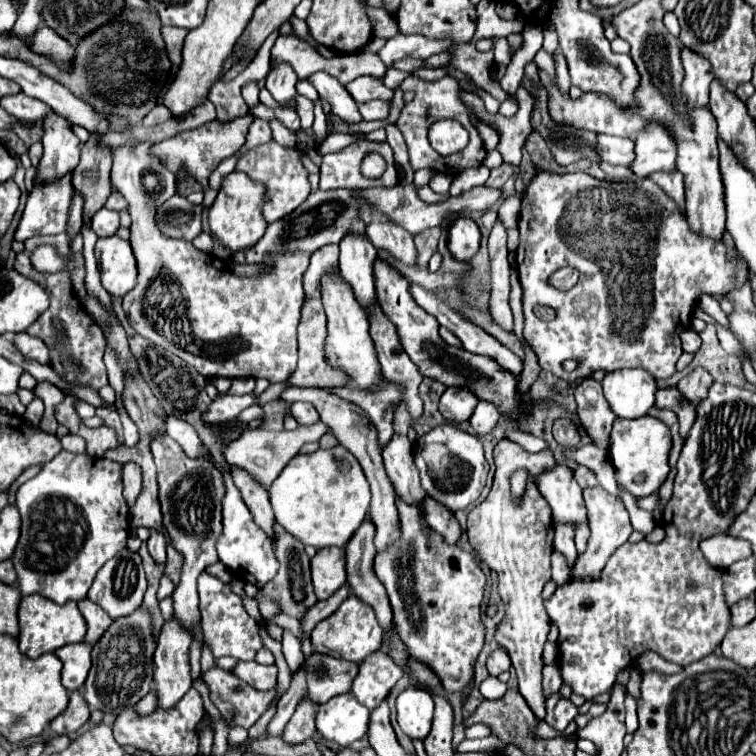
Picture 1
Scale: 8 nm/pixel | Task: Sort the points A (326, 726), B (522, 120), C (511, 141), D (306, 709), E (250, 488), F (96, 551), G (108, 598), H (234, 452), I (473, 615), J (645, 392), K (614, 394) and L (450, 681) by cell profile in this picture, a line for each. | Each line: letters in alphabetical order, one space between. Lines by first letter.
A
B C
D
E
F
G
H
I L
J K

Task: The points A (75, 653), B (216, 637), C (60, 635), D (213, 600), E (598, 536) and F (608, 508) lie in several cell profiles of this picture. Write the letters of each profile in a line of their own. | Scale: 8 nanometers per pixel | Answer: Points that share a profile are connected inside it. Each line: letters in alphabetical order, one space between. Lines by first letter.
A
B D
C
E F

